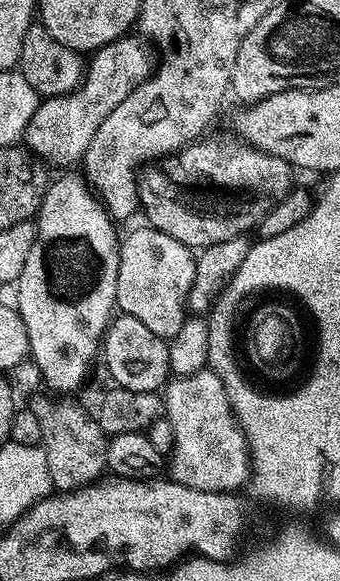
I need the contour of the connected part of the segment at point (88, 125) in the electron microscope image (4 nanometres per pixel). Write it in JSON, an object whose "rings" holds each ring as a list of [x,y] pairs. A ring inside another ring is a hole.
{"rings":[[[133,38],[117,39],[116,42],[92,52],[90,59],[93,60],[88,60],[85,82],[81,87],[70,95],[46,98],[38,106],[35,117],[32,118],[28,130],[25,131],[24,142],[27,144],[28,150],[49,165],[58,163],[59,166],[65,167],[68,163],[80,164],[84,160],[87,147],[91,145],[91,139],[95,137],[95,133],[99,133],[99,125],[103,125],[103,121],[107,121],[107,115],[119,106],[136,87],[150,78],[149,55],[145,52],[144,45]]]}

